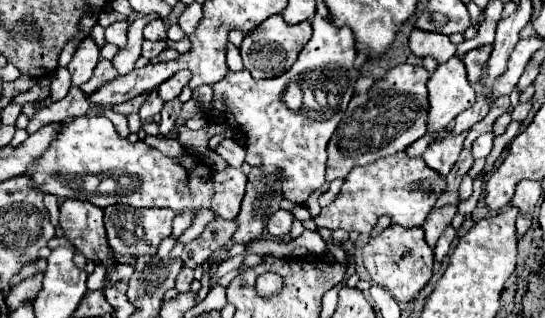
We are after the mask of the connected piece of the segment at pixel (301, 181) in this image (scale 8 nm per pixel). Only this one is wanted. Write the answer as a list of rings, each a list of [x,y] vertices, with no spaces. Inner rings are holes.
[[[316,16],[312,20],[312,30],[312,38],[302,48],[294,66],[278,78],[256,80],[248,70],[228,70],[226,76],[212,86],[212,108],[204,112],[210,124],[226,124],[232,130],[244,132],[248,144],[256,146],[246,148],[248,162],[270,168],[266,172],[282,170],[284,198],[298,204],[304,204],[310,194],[324,184],[326,144],[342,120],[342,114],[352,98],[352,86],[360,76],[354,68],[356,48],[350,28],[338,28],[330,24],[330,20]],[[290,84],[298,84],[302,92],[312,92],[314,104],[304,102],[300,108],[290,108],[284,102],[284,94]]]

